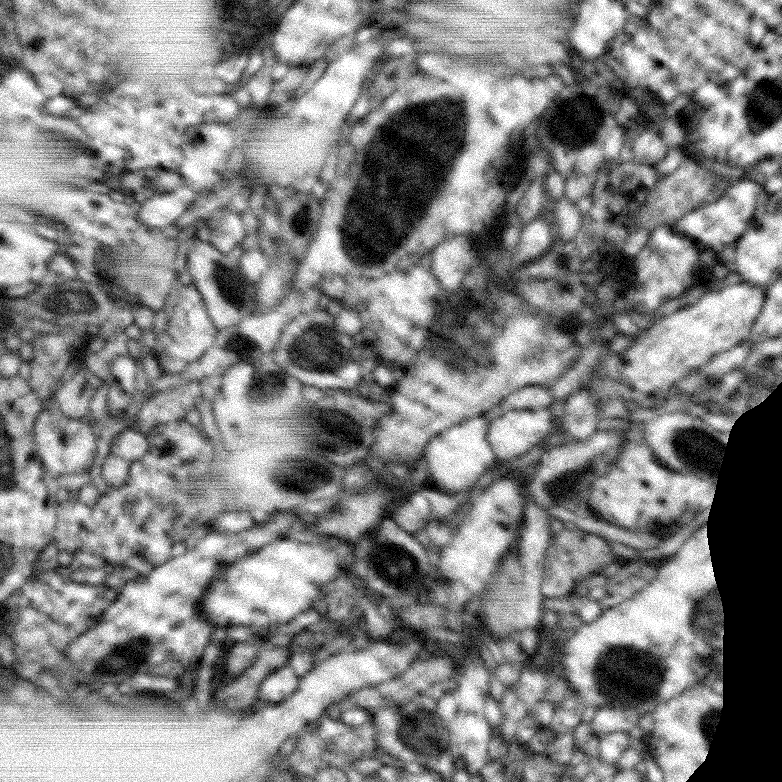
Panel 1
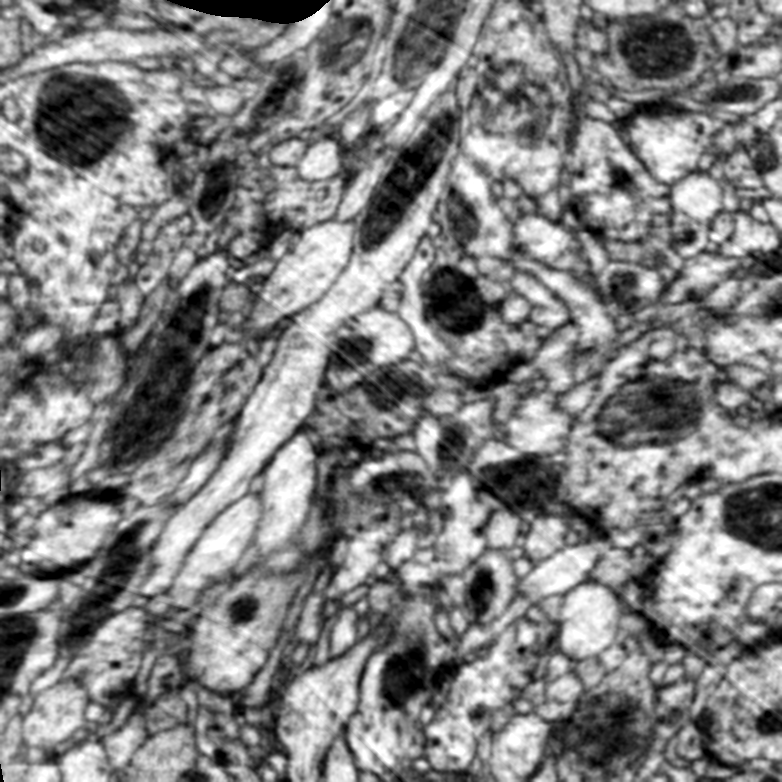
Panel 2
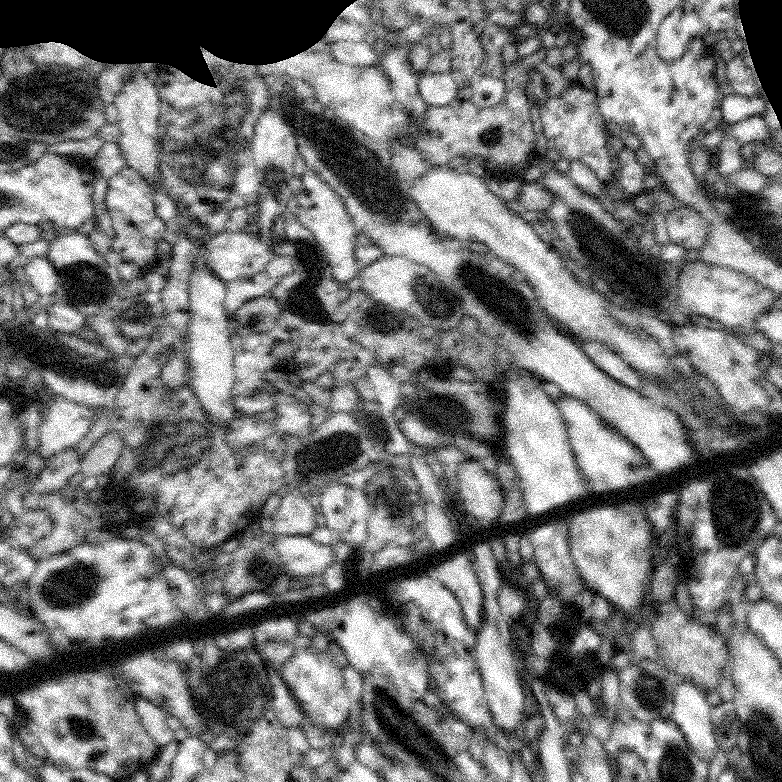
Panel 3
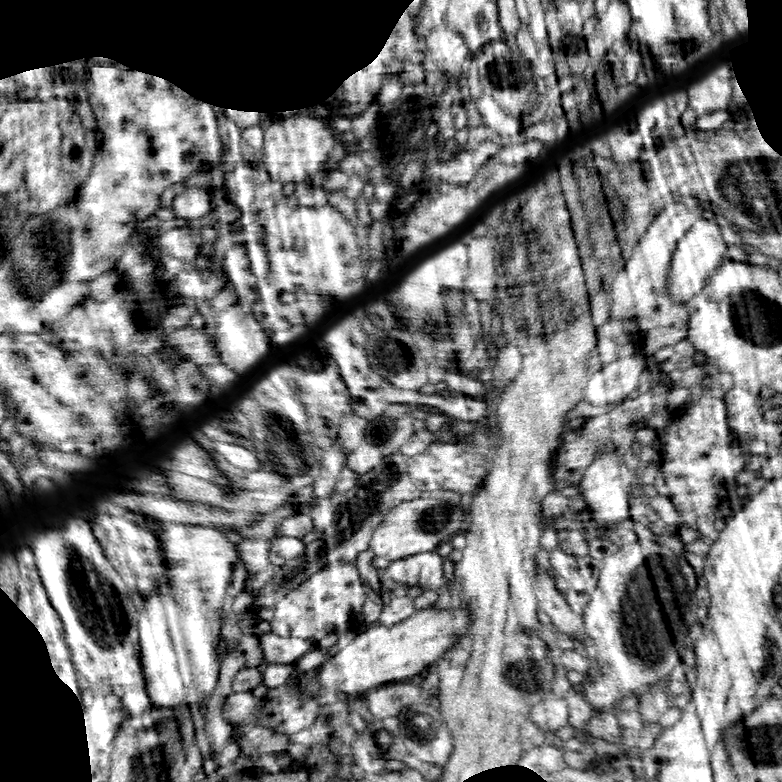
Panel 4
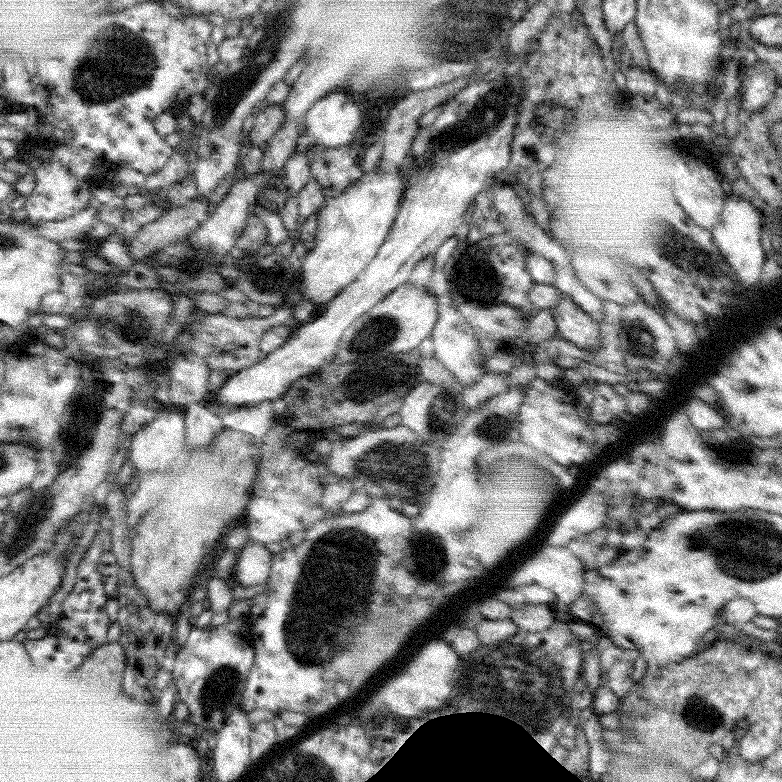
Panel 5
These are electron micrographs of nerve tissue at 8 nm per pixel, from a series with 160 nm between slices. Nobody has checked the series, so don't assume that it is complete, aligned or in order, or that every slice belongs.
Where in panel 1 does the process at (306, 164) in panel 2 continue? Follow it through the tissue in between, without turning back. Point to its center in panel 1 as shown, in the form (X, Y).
(280, 684)

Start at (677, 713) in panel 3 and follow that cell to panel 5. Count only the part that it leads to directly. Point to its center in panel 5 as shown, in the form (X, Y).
(80, 630)

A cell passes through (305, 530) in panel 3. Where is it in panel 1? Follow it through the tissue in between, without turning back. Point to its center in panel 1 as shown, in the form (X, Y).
(231, 231)

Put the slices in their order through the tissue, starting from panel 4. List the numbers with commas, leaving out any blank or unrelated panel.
4, 1, 5, 2, 3

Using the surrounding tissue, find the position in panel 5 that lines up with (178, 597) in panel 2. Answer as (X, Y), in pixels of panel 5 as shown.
(117, 513)

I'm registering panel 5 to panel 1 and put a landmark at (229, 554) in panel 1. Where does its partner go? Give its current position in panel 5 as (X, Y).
(425, 223)

